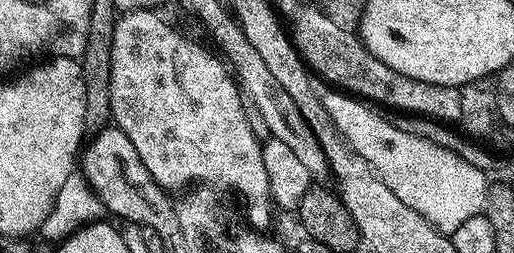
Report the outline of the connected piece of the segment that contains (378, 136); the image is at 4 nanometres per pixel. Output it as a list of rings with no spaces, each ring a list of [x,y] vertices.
[[[340,90],[328,91],[332,92],[325,91],[322,99],[334,126],[348,141],[348,145],[379,172],[386,186],[390,186],[390,190],[394,190],[394,194],[398,194],[398,198],[410,206],[410,210],[418,210],[422,218],[445,234],[458,230],[466,218],[483,213],[490,187],[486,173],[468,165],[458,154],[439,148],[434,142],[424,138],[415,140],[413,134],[389,127],[389,120],[380,122],[377,109],[363,99],[353,98]]]

